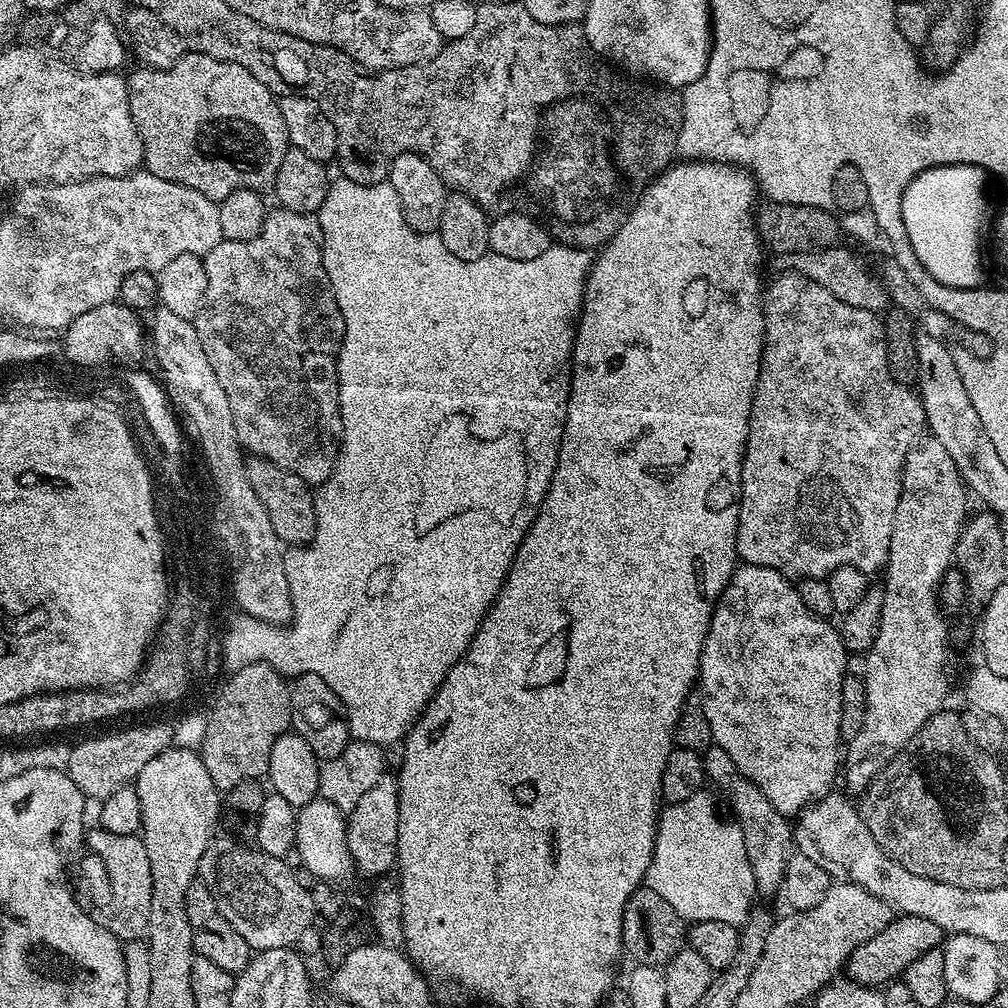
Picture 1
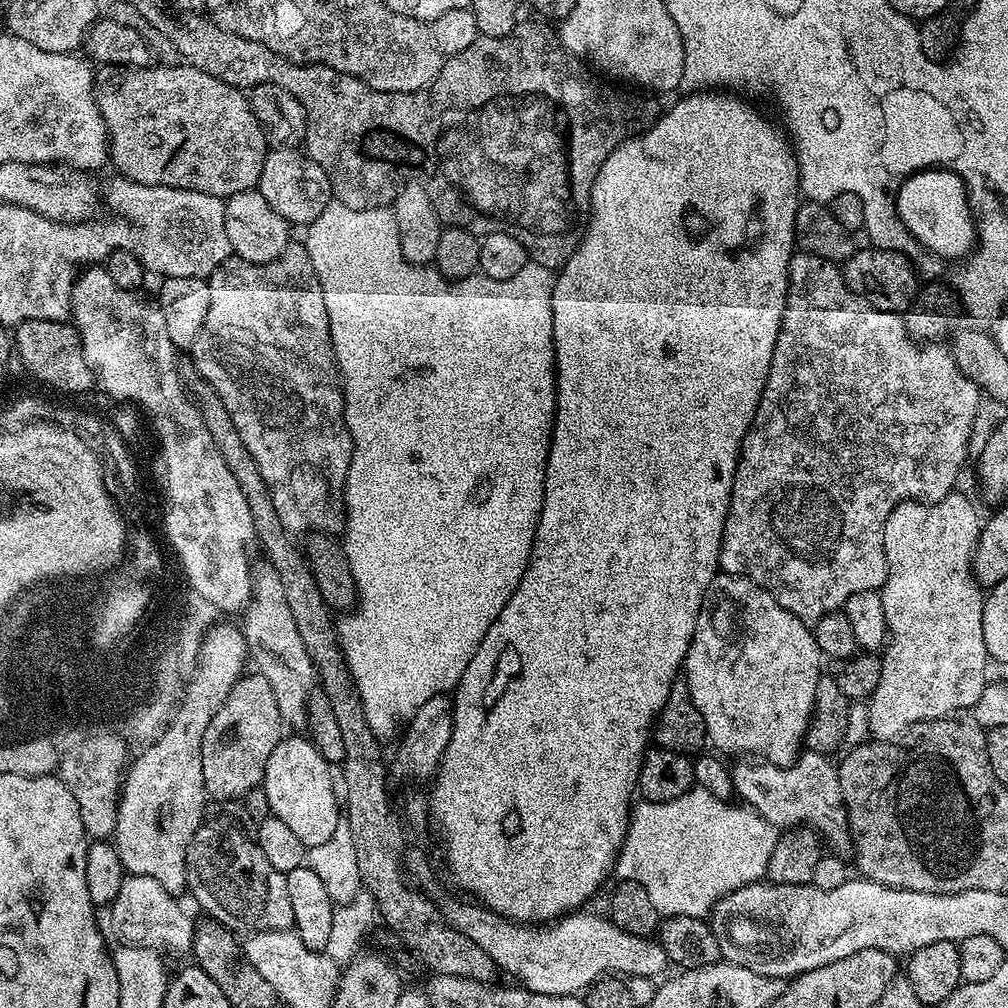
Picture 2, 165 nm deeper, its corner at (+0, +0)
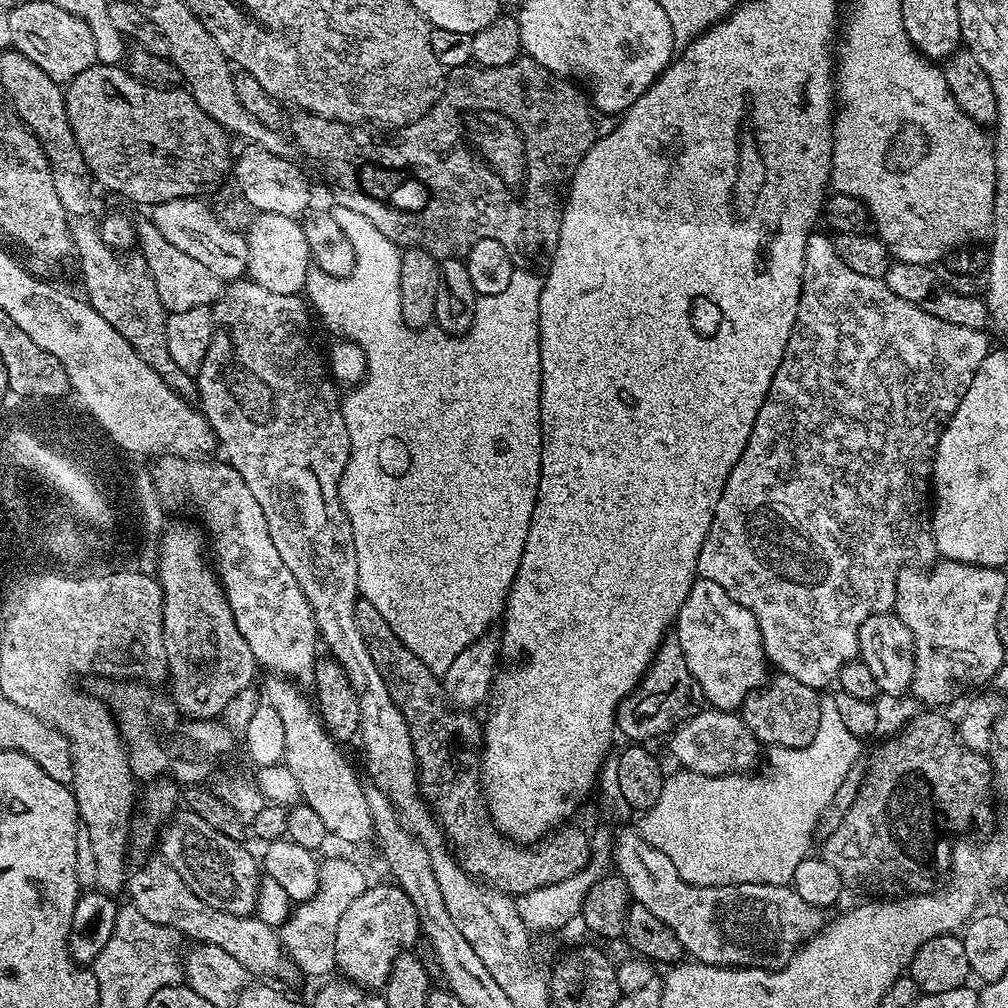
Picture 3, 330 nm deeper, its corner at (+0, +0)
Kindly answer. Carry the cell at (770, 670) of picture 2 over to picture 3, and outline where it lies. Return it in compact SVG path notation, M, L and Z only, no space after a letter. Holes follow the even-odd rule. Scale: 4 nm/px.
M696 579L692 584L690 594L686 594L686 602L682 602L680 612L676 615L674 634L682 646L682 654L686 654L686 666L690 666L690 674L702 686L705 701L713 709L731 712L739 709L748 693L764 687L770 679L770 661L764 652L764 643L758 622L746 606L734 602L722 586L713 580Z

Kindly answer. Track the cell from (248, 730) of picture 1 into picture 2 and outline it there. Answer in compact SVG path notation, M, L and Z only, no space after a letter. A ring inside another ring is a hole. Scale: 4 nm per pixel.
M259 674L241 675L236 684L226 694L226 702L218 706L218 714L210 718L210 726L206 726L206 734L202 734L202 782L204 791L209 797L216 800L239 801L252 788L259 788L264 782L266 762L270 759L270 753L274 746L282 738L282 721L280 718L277 699L270 688L270 683Z

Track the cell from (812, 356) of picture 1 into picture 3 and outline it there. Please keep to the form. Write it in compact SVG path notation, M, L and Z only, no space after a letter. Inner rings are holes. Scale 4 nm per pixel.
M816 230L808 237L798 314L790 342L786 342L782 362L770 382L770 390L758 410L758 418L754 418L754 430L750 430L750 438L726 478L696 567L699 579L718 582L718 586L722 586L722 590L726 590L734 602L746 606L746 610L754 614L762 634L764 652L771 665L783 675L798 678L798 682L817 690L824 690L831 680L833 683L839 677L842 666L859 657L858 630L862 622L866 622L870 614L893 611L900 569L915 561L912 560L915 556L933 547L930 519L932 457L936 454L940 433L950 422L954 410L958 410L958 402L962 402L966 386L970 386L978 366L982 366L982 358L986 358L990 351L986 333L979 328L942 322L942 318L926 314L926 310L914 306L914 302L898 298L894 290L885 286L883 279L854 274L854 270L850 270L850 266L838 258L831 235L823 236L820 230Z

